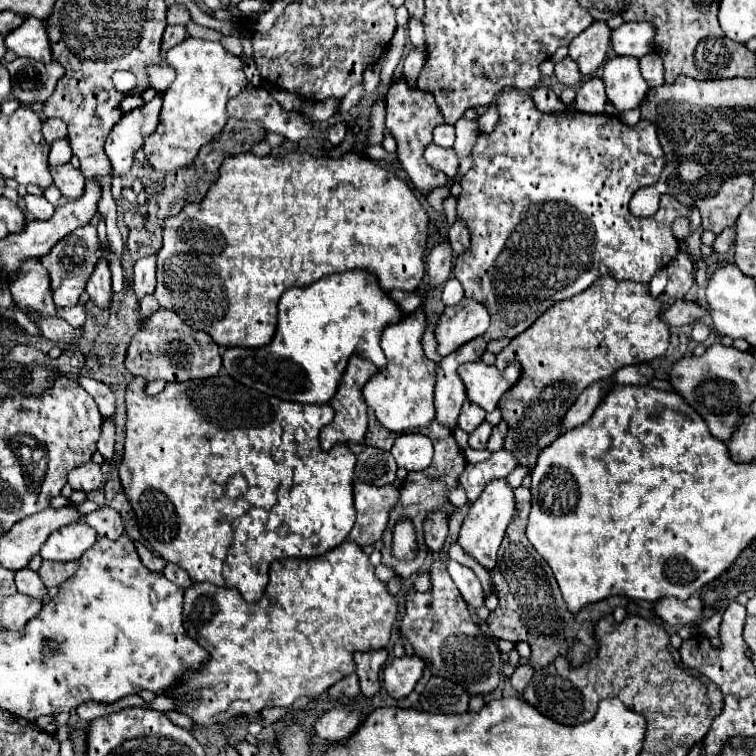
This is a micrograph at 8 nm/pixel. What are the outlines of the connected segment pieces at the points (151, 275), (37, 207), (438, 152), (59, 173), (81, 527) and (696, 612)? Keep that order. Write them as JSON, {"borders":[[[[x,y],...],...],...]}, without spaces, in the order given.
{"borders":[[[[143,257],[135,263],[135,277],[133,277],[133,291],[139,299],[143,299],[147,293],[155,291],[155,265],[157,257]]],[[[25,195],[23,197],[27,211],[35,217],[35,219],[51,219],[55,207],[45,199],[45,197],[35,197],[35,195]]],[[[431,143],[431,145],[425,149],[425,159],[427,159],[427,163],[429,163],[433,169],[443,171],[449,179],[459,173],[459,157],[455,155],[453,149],[445,149],[445,147],[439,147],[439,145]]],[[[71,163],[51,167],[51,175],[55,179],[55,185],[67,199],[77,199],[85,191],[85,177],[79,169],[75,169]]],[[[81,519],[77,523],[53,531],[41,549],[41,557],[47,561],[75,561],[95,541],[97,533]]],[[[697,595],[689,597],[687,601],[663,597],[661,601],[655,601],[655,615],[659,615],[669,625],[693,625],[703,613],[703,603]]]]}

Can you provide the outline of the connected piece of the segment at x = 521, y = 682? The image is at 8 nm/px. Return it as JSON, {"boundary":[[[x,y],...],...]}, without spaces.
{"boundary":[[[521,665],[521,667],[517,667],[515,673],[511,675],[511,685],[521,693],[521,691],[527,687],[527,683],[531,681],[531,677],[533,677],[533,669],[531,669],[529,665]]]}

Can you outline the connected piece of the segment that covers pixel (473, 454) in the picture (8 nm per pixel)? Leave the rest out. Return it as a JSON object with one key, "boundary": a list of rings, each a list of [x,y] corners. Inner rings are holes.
{"boundary":[[[470,447],[466,448],[463,452],[464,452],[466,461],[471,464],[476,464],[478,462],[485,461],[489,459],[492,455],[492,453],[486,449],[473,450]]]}

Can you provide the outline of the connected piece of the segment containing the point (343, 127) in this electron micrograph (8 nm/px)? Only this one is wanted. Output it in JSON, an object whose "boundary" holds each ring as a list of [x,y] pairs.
{"boundary":[[[339,121],[333,127],[329,127],[329,141],[331,141],[331,145],[339,145],[345,139],[345,133],[347,133],[347,123],[345,121]]]}

